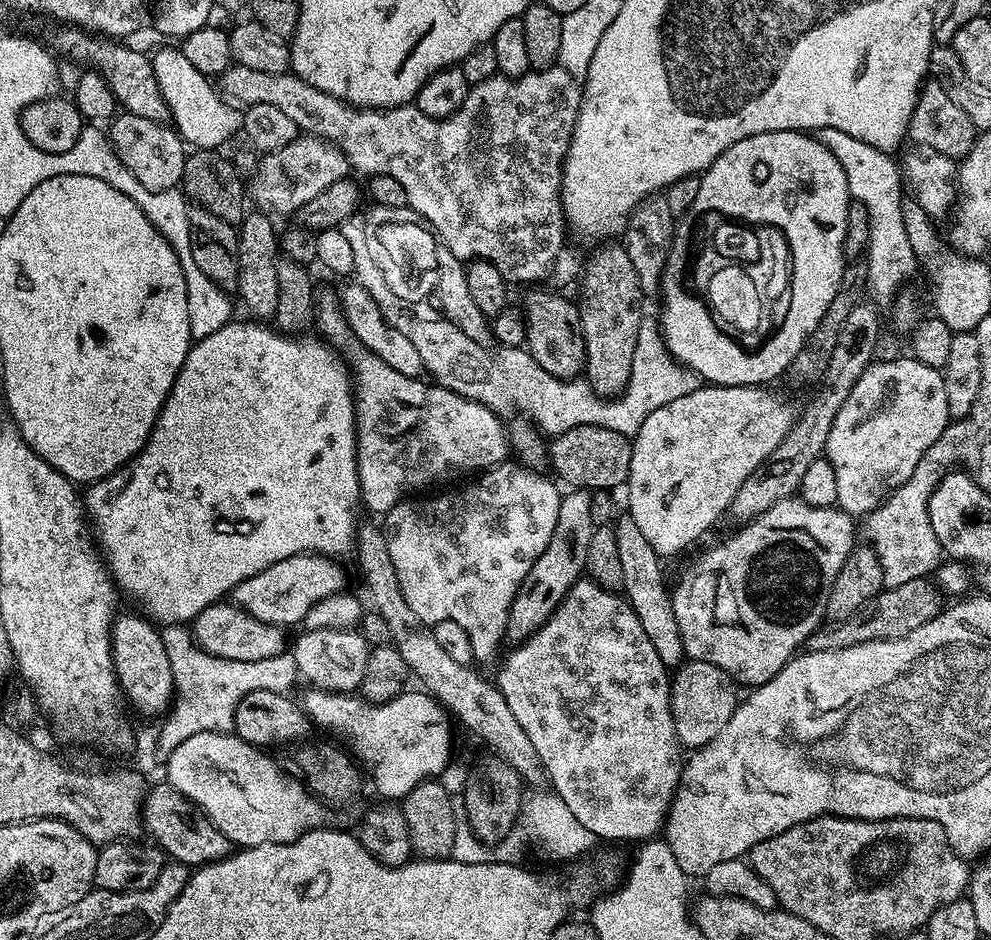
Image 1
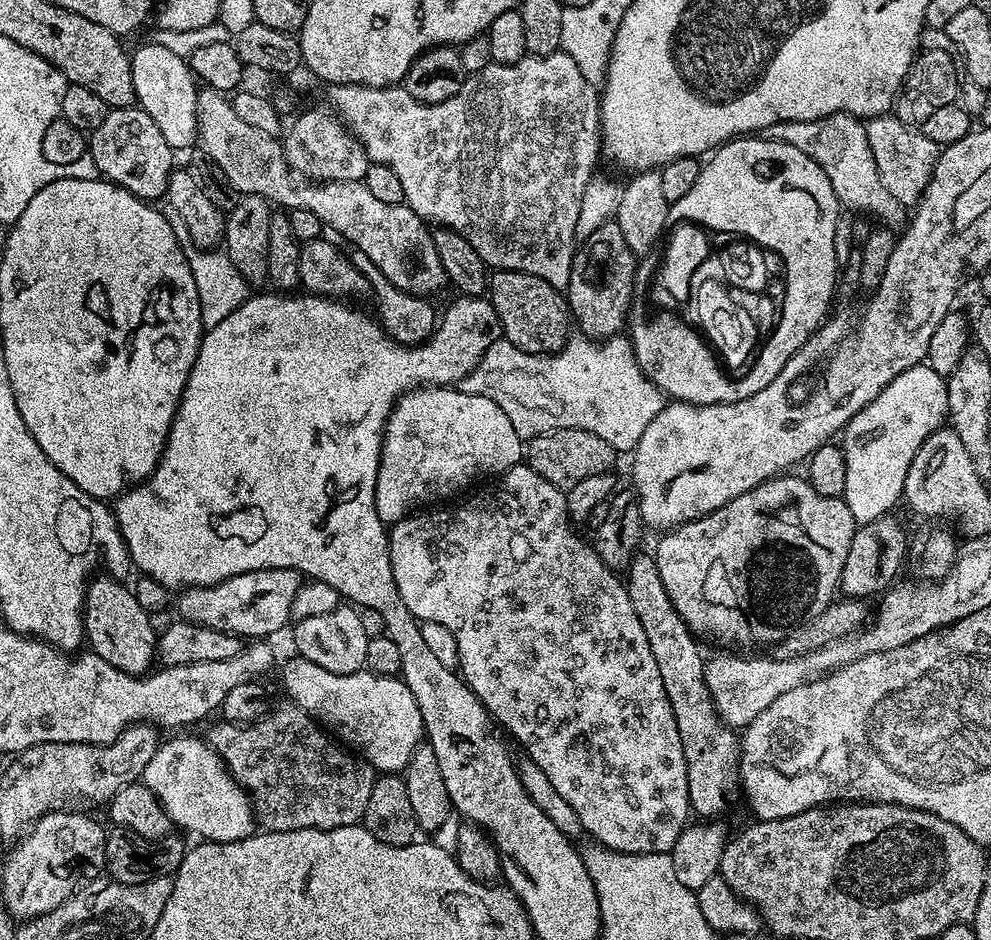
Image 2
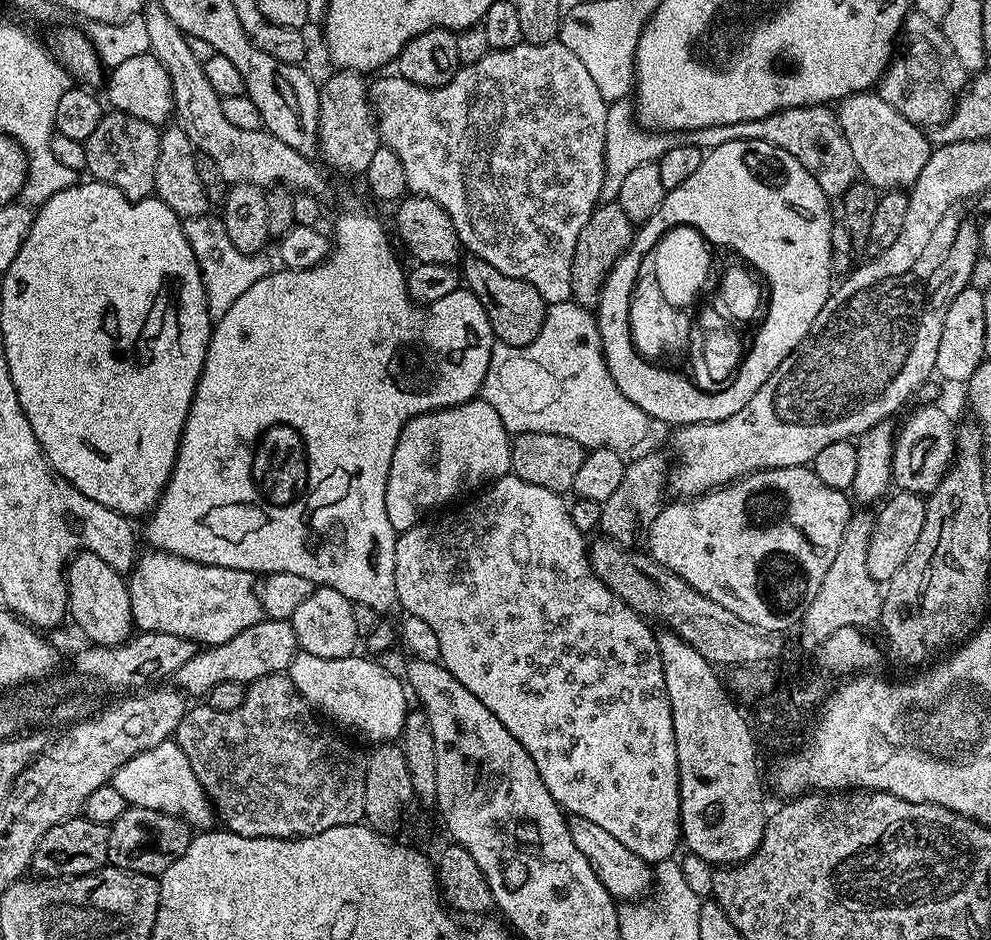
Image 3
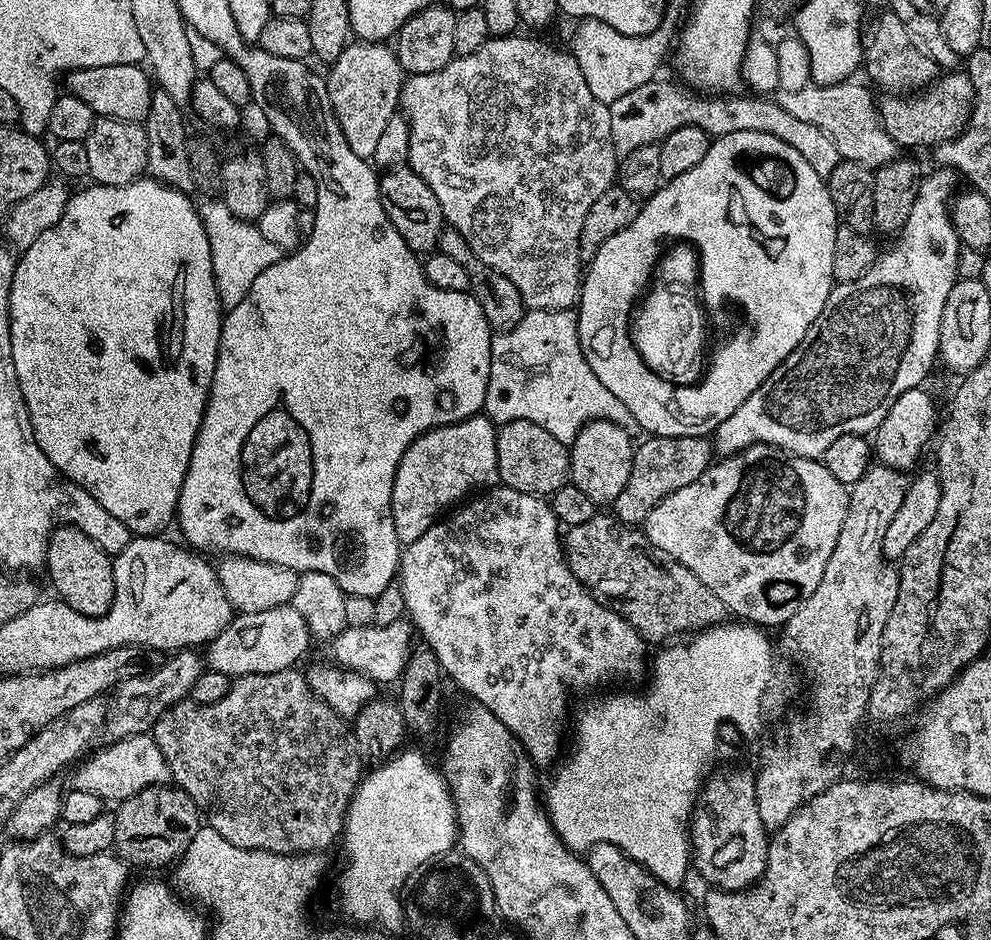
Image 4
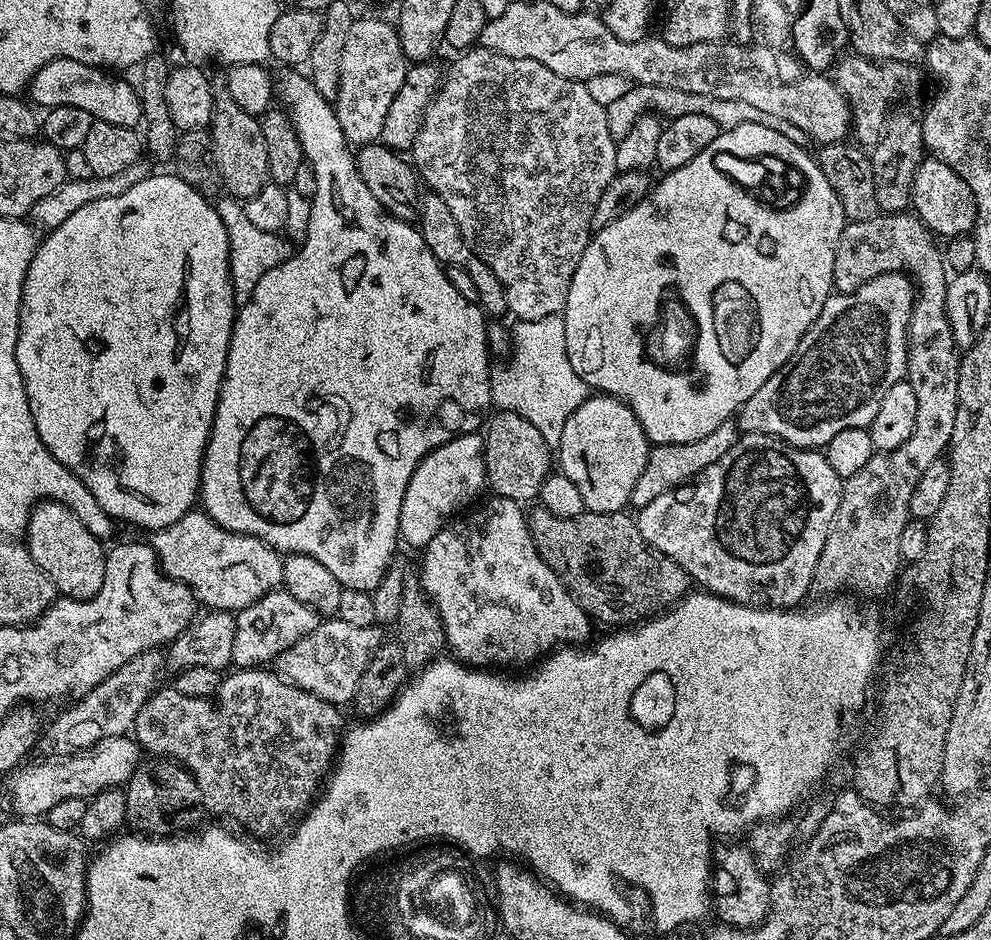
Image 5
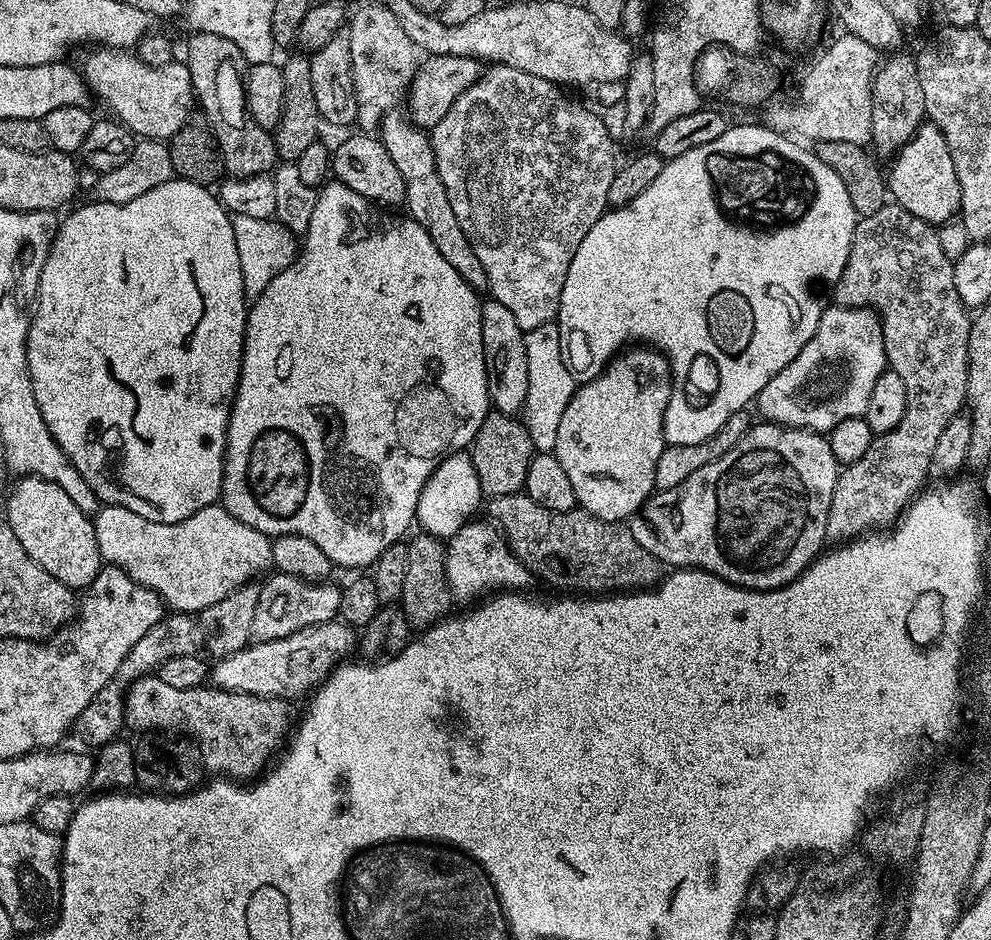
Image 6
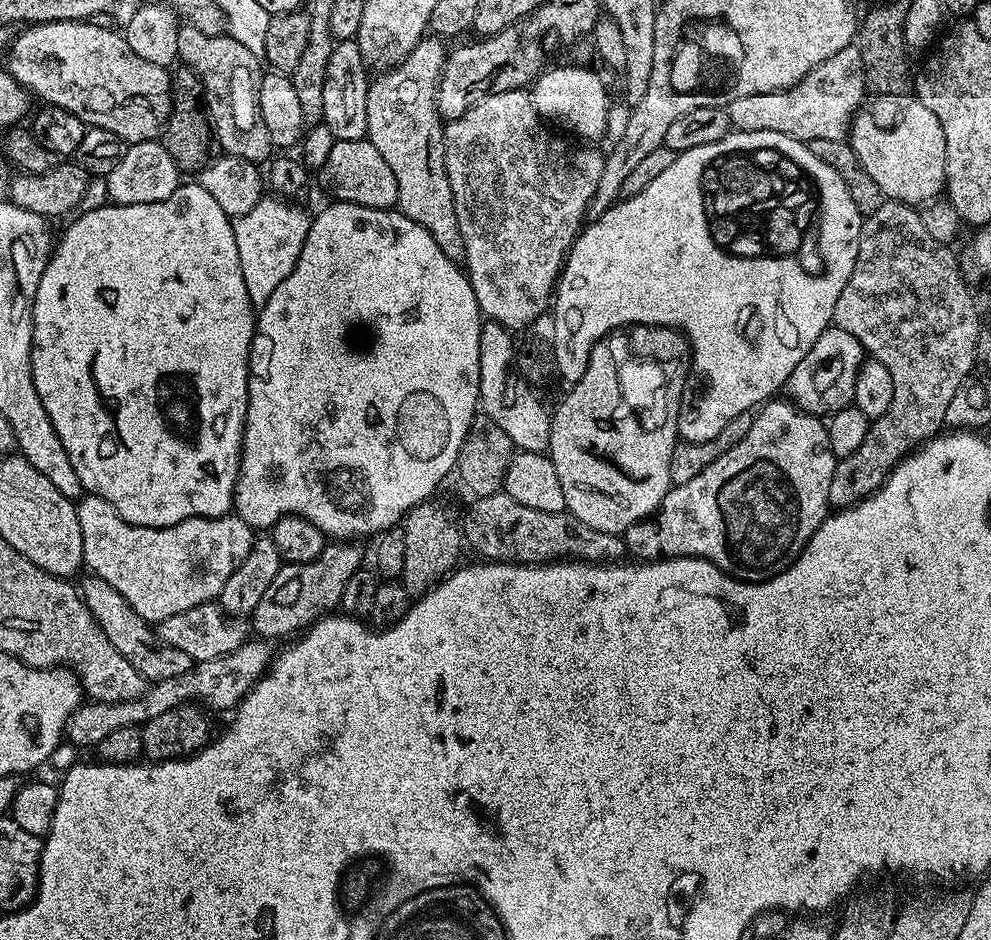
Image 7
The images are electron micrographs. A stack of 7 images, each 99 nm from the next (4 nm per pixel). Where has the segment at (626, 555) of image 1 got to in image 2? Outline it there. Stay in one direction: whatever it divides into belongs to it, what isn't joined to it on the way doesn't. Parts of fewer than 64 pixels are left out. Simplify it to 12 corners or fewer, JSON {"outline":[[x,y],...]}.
{"outline":[[651,555],[626,569],[686,754],[688,802],[738,800],[740,741]]}

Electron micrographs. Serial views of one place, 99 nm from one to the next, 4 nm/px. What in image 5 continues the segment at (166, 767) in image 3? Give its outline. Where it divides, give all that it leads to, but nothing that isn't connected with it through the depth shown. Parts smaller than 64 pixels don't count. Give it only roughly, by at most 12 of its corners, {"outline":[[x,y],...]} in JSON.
{"outline":[[131,735],[10,776],[13,813],[127,785],[142,749]]}

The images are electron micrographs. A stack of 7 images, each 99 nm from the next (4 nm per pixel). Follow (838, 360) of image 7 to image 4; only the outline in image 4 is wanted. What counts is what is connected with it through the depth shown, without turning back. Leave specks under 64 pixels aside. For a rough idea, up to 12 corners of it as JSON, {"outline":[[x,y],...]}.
{"outline":[[957,173],[714,433],[823,457],[925,383]]}

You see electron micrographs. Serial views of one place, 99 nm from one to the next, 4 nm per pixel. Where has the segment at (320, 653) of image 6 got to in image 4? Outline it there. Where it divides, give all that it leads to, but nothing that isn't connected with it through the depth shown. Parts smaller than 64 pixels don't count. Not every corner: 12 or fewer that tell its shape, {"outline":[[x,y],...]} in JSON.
{"outline":[[407,619],[345,628],[331,663],[380,686],[399,681],[414,651]]}

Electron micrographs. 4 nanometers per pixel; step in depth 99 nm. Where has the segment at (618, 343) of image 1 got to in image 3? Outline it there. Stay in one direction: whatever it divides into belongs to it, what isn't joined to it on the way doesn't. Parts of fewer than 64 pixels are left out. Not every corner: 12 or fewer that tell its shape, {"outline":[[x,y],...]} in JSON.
{"outline":[[618,202],[590,214],[570,266],[572,299],[595,309],[608,271],[632,244]]}

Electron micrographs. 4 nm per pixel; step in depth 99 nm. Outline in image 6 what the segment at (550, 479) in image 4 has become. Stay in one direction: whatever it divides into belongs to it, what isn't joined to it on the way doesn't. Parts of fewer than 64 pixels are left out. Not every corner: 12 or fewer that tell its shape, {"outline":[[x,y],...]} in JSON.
{"outline":[[497,410],[470,445],[481,493],[521,491],[534,449],[515,415]]}

